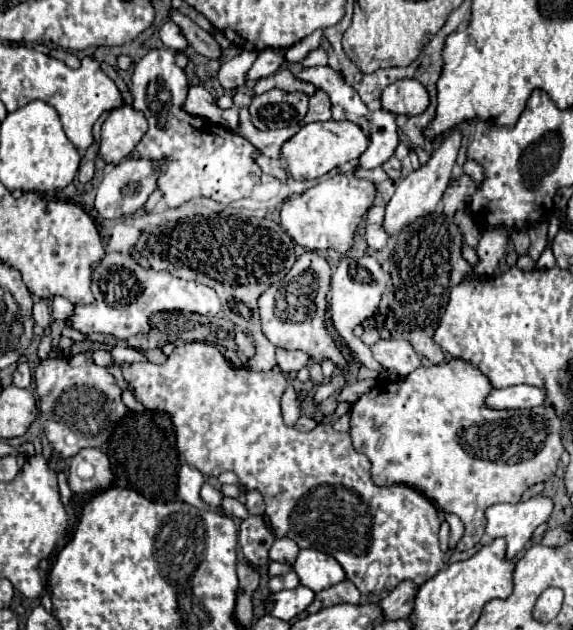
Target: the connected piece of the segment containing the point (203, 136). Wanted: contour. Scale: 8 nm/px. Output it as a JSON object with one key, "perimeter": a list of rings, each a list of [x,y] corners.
{"perimeter":[[[151,49],[137,61],[131,77],[133,107],[145,111],[149,121],[149,131],[143,135],[137,151],[141,157],[155,161],[163,161],[165,157],[171,159],[165,163],[163,177],[157,181],[163,191],[163,201],[169,207],[179,207],[193,197],[211,197],[219,203],[249,197],[253,185],[261,177],[261,169],[253,161],[257,149],[241,135],[189,115],[183,109],[187,89],[187,77],[183,69],[177,67],[171,49]]]}

